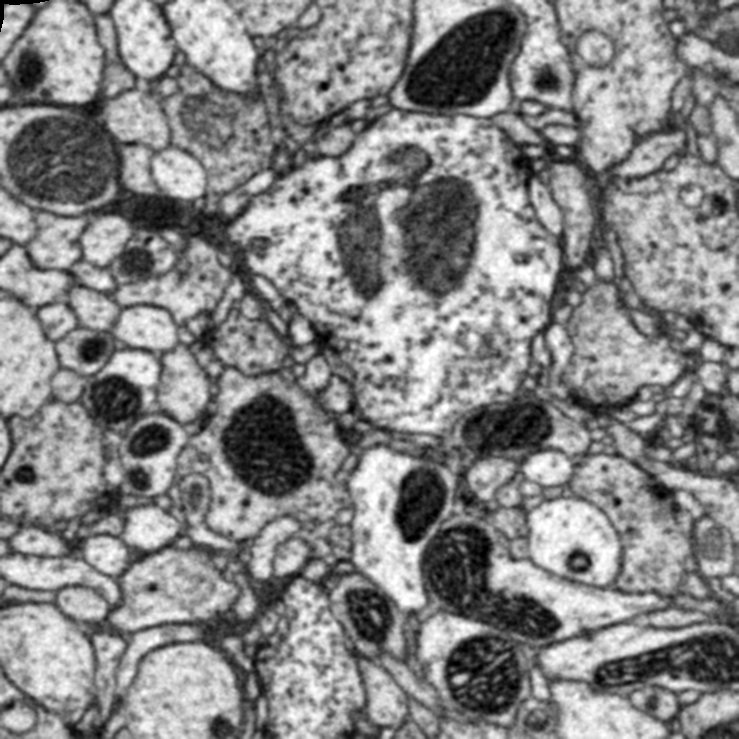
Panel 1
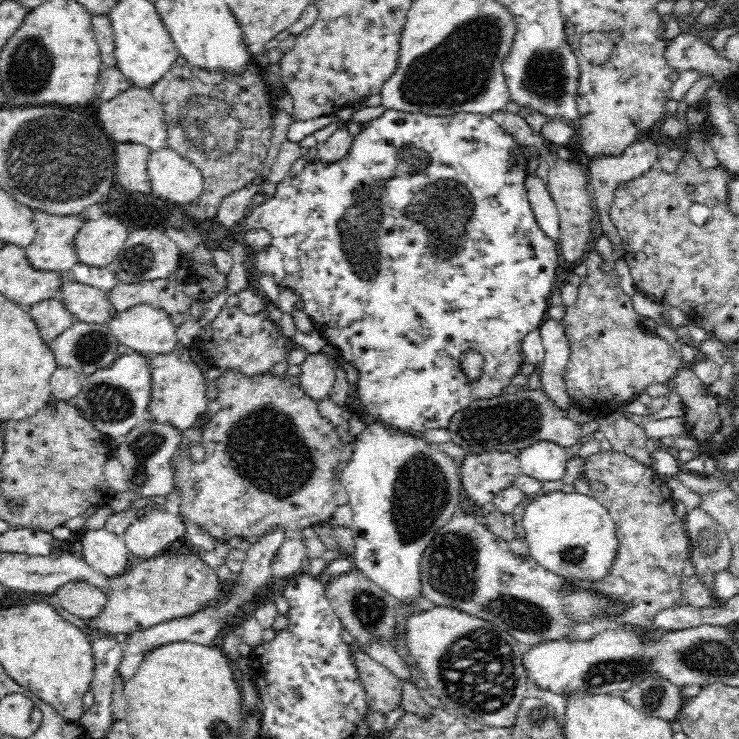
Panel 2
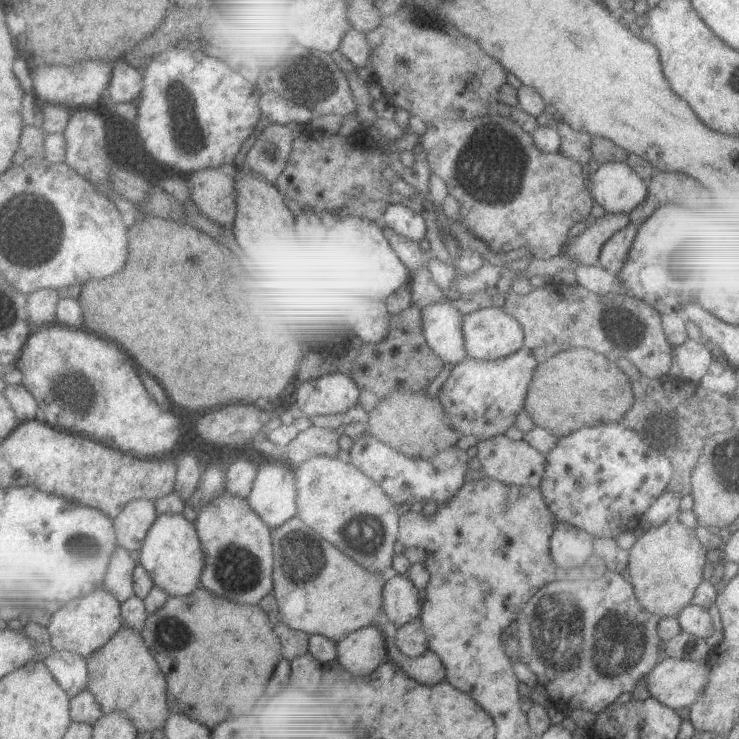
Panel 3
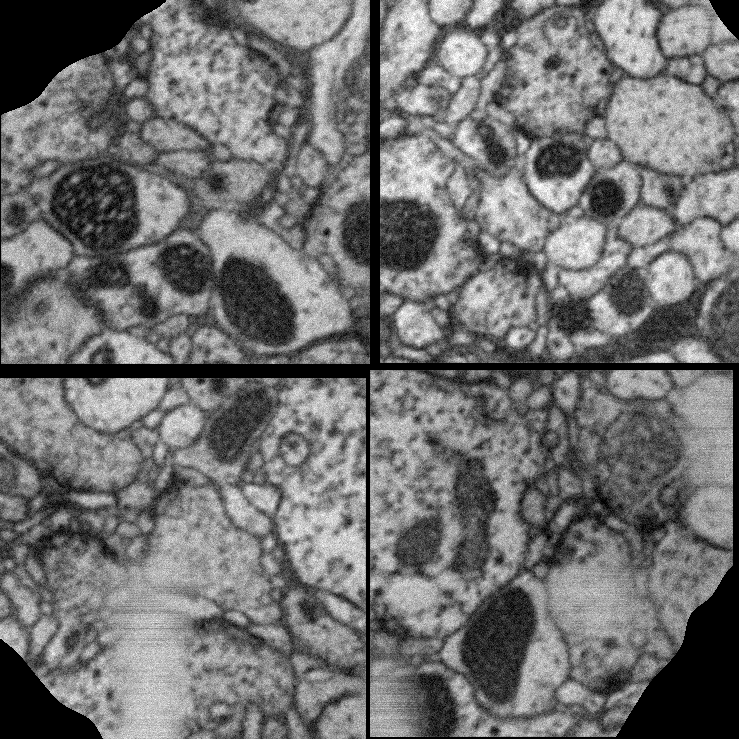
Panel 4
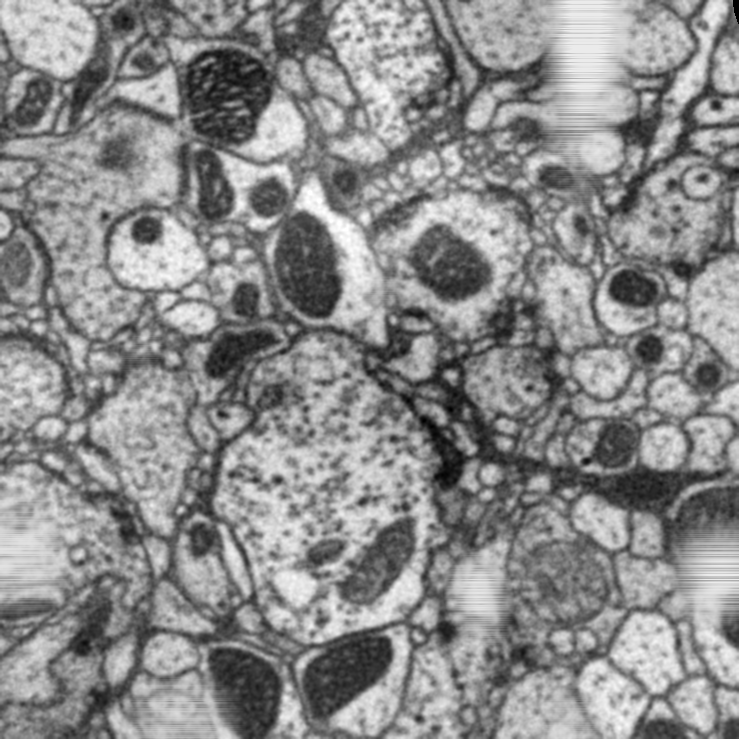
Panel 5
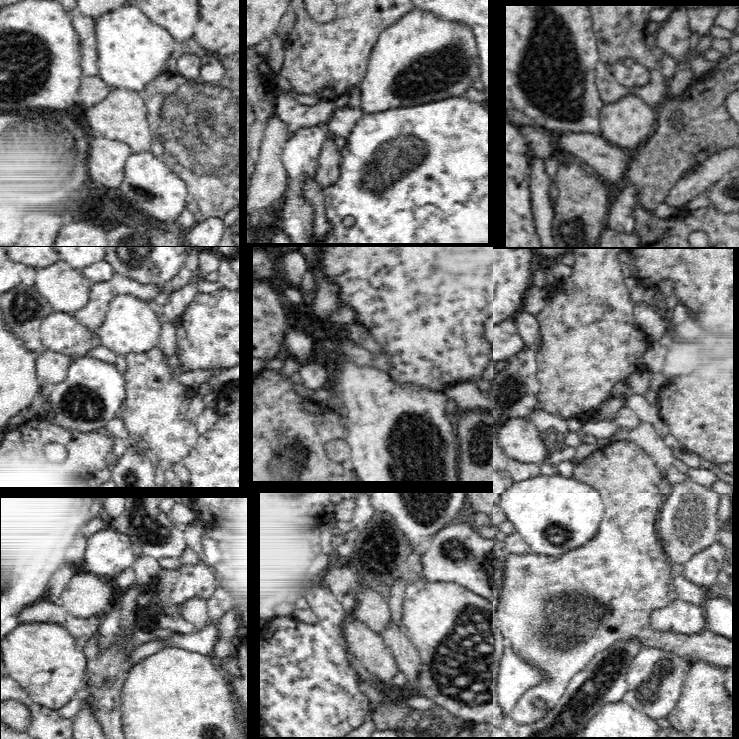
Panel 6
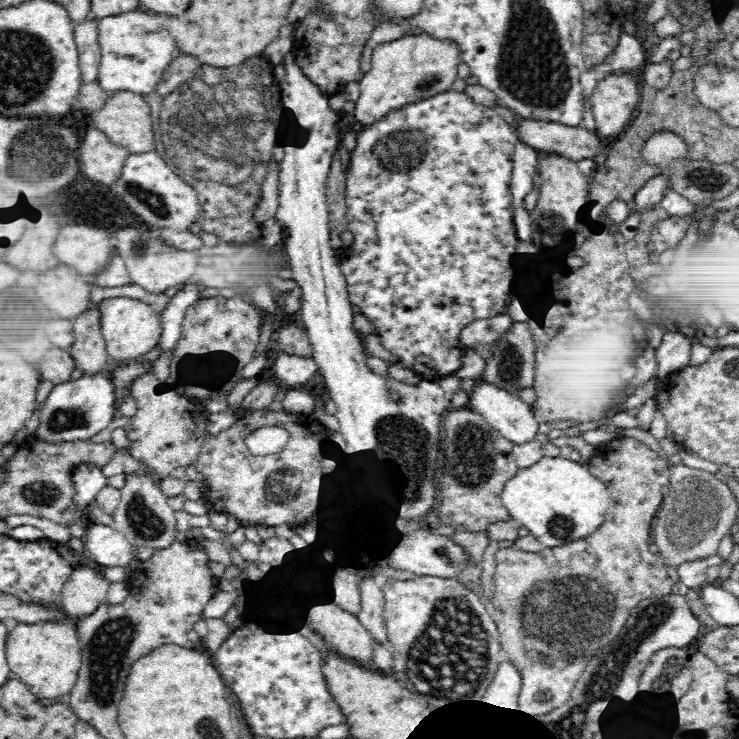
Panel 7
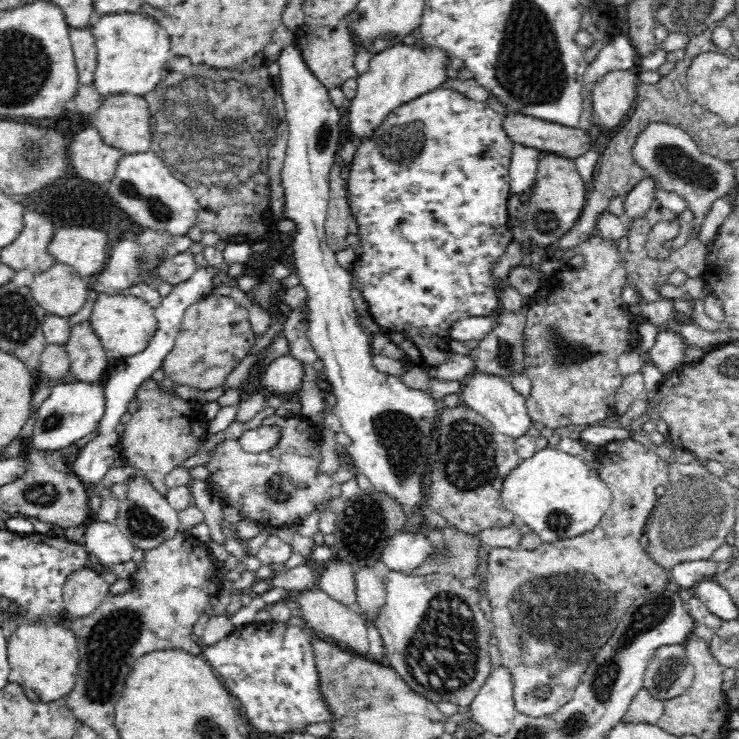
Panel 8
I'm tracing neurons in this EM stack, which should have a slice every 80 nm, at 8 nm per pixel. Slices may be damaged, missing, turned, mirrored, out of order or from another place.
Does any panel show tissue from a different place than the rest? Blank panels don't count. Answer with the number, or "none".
3

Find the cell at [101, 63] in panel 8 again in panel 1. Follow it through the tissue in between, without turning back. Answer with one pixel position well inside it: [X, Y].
[146, 45]

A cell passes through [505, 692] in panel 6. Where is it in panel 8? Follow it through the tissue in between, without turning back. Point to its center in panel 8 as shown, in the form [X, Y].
[494, 709]

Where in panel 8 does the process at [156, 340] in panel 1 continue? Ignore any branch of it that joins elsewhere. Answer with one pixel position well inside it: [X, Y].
[126, 325]

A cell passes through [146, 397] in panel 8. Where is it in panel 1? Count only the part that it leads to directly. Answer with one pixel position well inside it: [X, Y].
[184, 389]

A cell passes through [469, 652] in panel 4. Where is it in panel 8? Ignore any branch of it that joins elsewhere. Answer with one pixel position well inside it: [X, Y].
[395, 77]

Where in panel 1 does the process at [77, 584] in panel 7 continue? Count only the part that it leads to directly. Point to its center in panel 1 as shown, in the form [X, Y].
[80, 603]

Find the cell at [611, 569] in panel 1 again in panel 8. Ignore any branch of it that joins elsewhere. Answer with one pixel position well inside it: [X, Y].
[556, 495]

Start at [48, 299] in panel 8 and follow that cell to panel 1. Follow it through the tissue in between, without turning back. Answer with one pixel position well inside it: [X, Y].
[96, 311]

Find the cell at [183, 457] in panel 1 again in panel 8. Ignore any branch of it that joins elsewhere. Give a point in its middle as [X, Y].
[281, 486]

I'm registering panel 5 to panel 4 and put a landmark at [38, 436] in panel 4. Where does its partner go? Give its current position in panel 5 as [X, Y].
[61, 246]

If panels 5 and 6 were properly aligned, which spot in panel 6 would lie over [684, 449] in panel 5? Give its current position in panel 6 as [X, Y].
[64, 241]

